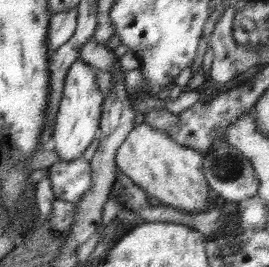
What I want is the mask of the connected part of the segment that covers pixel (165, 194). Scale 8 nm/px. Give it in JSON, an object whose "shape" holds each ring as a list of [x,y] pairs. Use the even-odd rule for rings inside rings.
{"shape":[[[146,122],[132,128],[116,152],[118,172],[126,175],[148,197],[156,197],[166,209],[204,213],[210,207],[210,191],[202,174],[202,153],[174,142],[164,130]]]}

